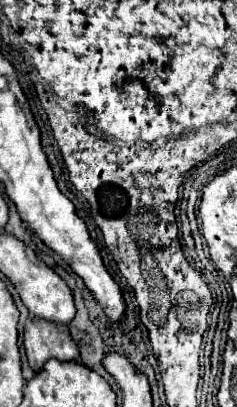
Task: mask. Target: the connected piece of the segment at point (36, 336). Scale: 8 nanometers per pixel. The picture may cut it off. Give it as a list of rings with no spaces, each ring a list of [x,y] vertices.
[[[30,319],[26,323],[24,347],[28,355],[28,365],[34,373],[40,373],[44,363],[52,357],[58,361],[80,359],[78,345],[72,341],[68,329],[40,319]]]

